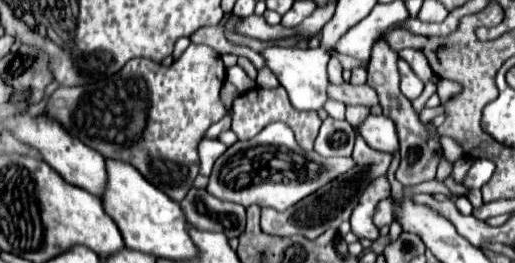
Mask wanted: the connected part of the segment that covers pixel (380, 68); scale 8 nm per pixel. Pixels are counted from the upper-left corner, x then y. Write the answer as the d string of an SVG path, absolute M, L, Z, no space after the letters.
M378 39L372 47L372 57L370 57L370 65L368 65L368 85L378 91L380 105L382 105L384 113L398 127L400 167L396 171L396 179L404 187L410 187L410 185L434 179L438 163L440 163L440 155L442 155L442 143L440 143L440 135L430 133L428 125L424 125L420 121L420 117L416 115L416 111L412 109L412 103L402 95L402 91L398 87L400 75L398 75L398 69L396 69L396 61L398 61L398 53L394 53L382 39Z

